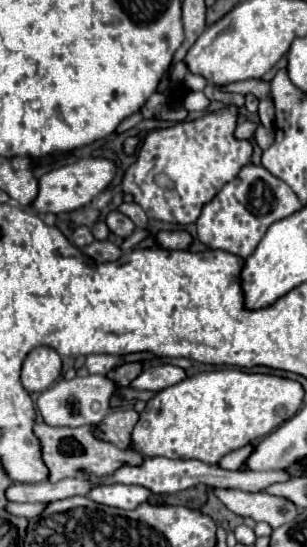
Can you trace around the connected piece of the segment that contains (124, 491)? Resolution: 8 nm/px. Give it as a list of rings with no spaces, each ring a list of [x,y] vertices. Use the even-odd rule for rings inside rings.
[[[113,485],[113,487],[97,487],[89,493],[89,497],[101,505],[119,507],[119,509],[135,509],[137,505],[147,501],[149,491],[145,491],[145,487]]]

